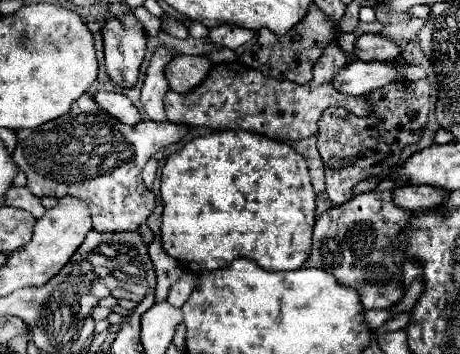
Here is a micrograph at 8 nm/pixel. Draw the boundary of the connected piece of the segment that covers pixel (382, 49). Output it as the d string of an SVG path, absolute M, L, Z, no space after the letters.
M363 34L355 44L357 58L369 60L395 60L401 54L401 48L395 40L385 38L383 34Z

